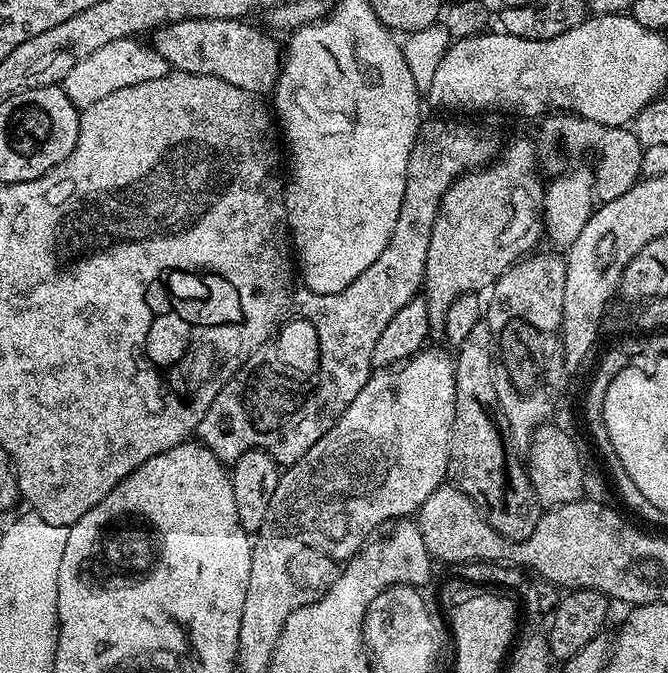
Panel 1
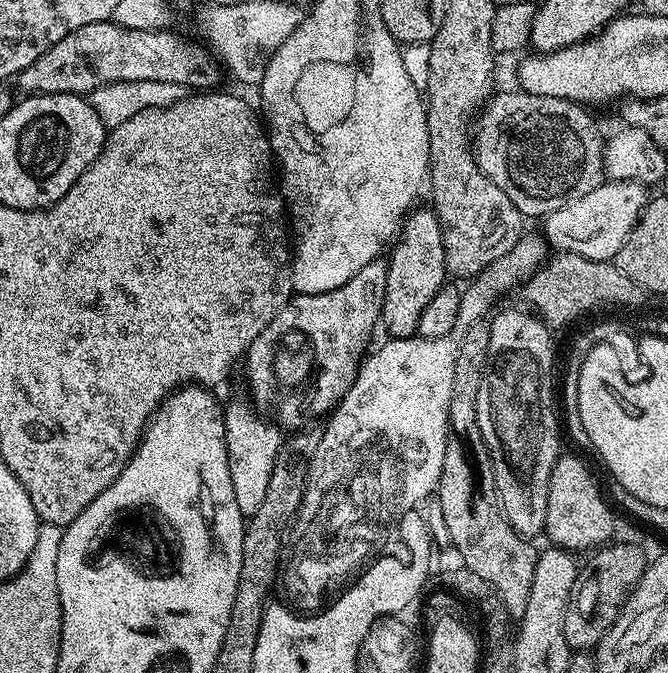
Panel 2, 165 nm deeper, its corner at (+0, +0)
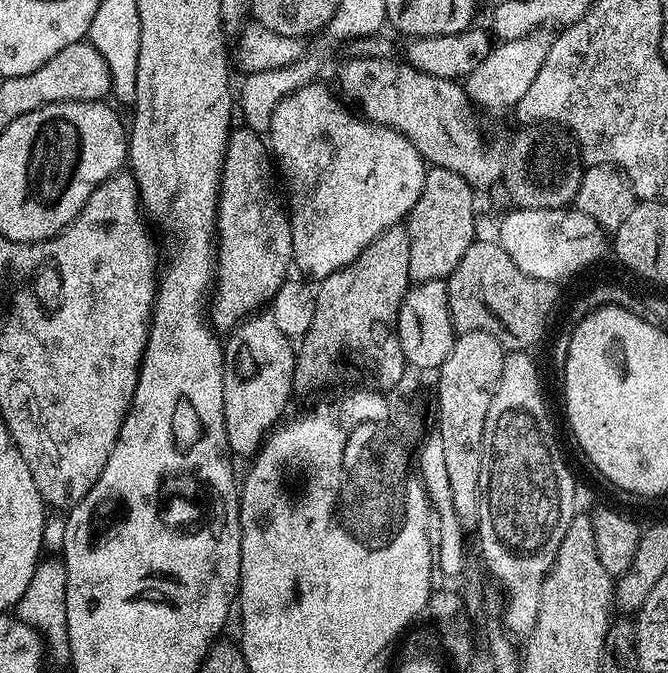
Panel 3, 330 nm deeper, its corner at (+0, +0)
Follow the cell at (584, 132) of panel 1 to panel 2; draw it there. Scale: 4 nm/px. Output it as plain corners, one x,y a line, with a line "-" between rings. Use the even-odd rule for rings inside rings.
523,90
500,92
489,99
479,113
471,137
472,154
476,164
488,178
514,202
514,206
526,218
543,218
566,206
572,200
590,194
599,184
605,183
604,146
605,137
600,137
594,121
588,117
589,109
575,100
563,100
553,96
539,96

